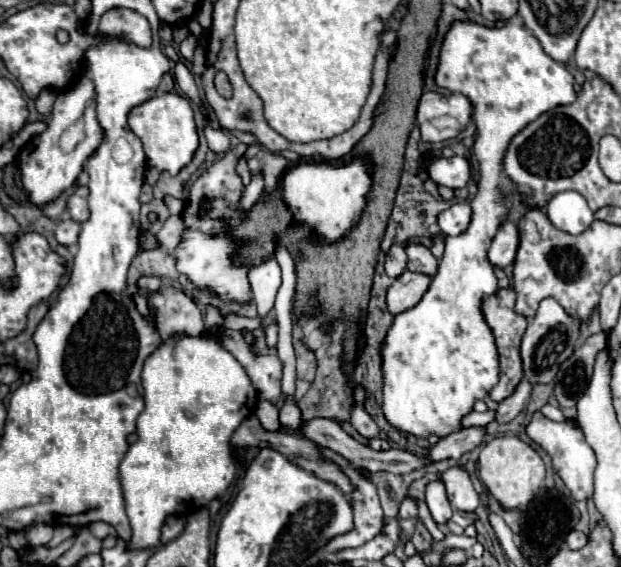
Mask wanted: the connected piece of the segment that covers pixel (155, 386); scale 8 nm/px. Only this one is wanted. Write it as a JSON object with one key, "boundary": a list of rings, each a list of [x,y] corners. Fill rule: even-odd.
{"boundary":[[[174,335],[170,337],[168,341],[162,341],[162,345],[146,359],[144,363],[144,371],[142,371],[142,387],[144,387],[144,411],[140,413],[138,417],[138,427],[136,427],[136,435],[138,435],[138,441],[128,449],[126,457],[122,459],[120,463],[120,481],[122,481],[122,487],[124,487],[124,499],[126,499],[126,513],[130,517],[130,525],[132,525],[132,539],[128,541],[128,547],[130,549],[152,549],[152,547],[158,547],[160,545],[160,527],[164,523],[164,519],[170,515],[170,513],[176,513],[176,511],[188,511],[190,505],[194,505],[194,509],[198,507],[204,507],[208,505],[214,497],[220,497],[228,485],[232,483],[234,479],[234,473],[236,473],[236,465],[234,465],[234,459],[230,457],[232,453],[232,447],[230,447],[230,437],[232,433],[236,431],[236,427],[242,423],[244,417],[248,417],[254,409],[256,409],[256,401],[258,401],[258,391],[254,389],[246,369],[236,361],[236,357],[222,347],[222,341],[218,335],[208,335],[208,337],[192,337],[192,335]]]}

